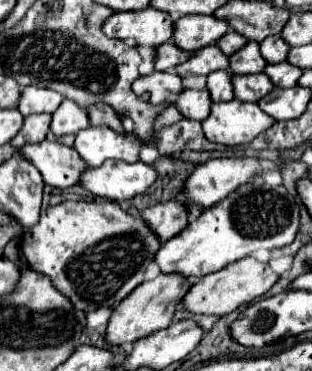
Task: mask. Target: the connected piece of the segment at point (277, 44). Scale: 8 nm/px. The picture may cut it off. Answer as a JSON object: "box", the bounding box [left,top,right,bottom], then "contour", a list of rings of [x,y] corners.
{"box":[260,35,290,63],"contour":[[[280,35],[266,37],[266,39],[260,43],[260,53],[262,53],[262,57],[264,57],[268,63],[286,61],[288,51],[290,51],[290,45],[286,45],[286,41],[282,41]]]}

